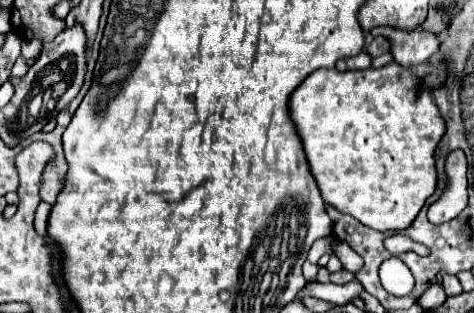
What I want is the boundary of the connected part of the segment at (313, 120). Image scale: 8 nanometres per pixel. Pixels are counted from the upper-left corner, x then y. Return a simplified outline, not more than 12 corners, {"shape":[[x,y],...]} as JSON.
{"shape":[[399,63],[311,73],[321,199],[375,231],[433,195],[445,127]]}

